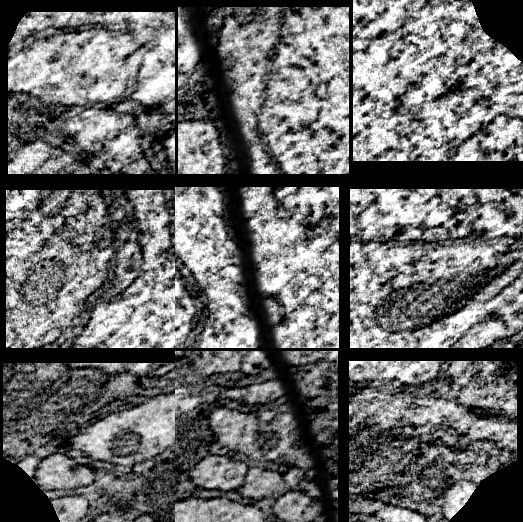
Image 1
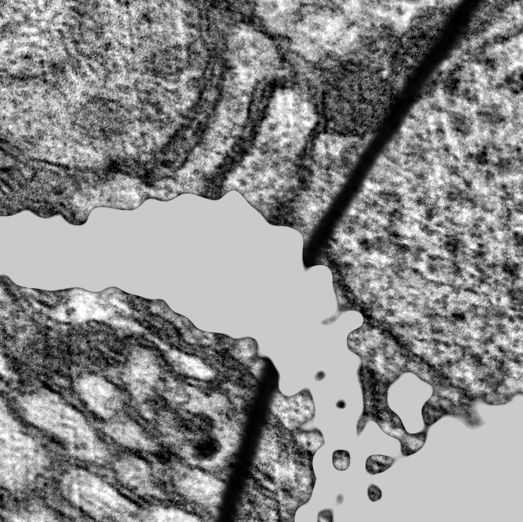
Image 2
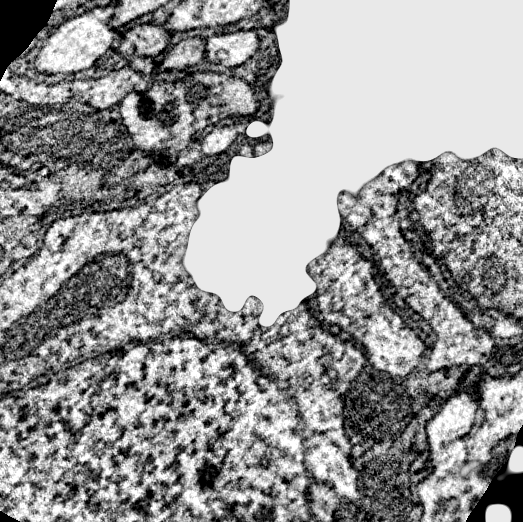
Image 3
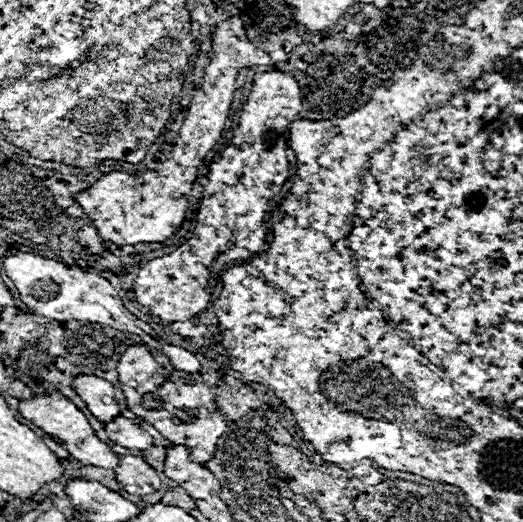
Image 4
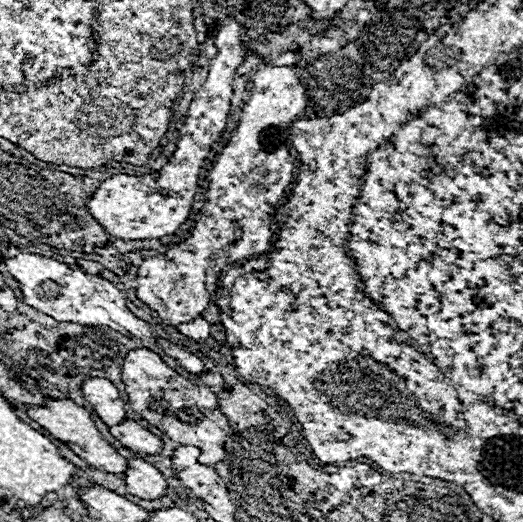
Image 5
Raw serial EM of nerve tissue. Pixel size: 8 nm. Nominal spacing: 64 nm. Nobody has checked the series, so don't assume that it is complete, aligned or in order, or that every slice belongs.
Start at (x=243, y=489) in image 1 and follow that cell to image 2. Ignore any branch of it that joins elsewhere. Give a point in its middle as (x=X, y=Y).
(x=128, y=433)

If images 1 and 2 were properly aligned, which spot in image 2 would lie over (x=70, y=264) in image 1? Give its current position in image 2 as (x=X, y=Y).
(x=129, y=122)

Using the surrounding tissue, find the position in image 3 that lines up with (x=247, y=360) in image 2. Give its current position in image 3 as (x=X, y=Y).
(x=204, y=184)

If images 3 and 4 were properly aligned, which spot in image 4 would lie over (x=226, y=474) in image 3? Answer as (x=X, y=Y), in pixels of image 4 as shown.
(x=464, y=187)

